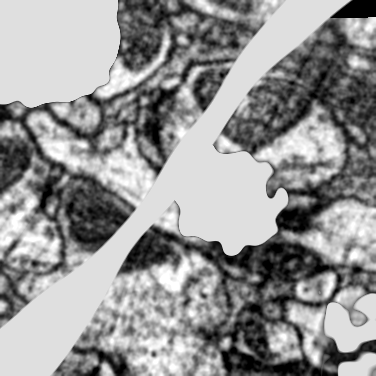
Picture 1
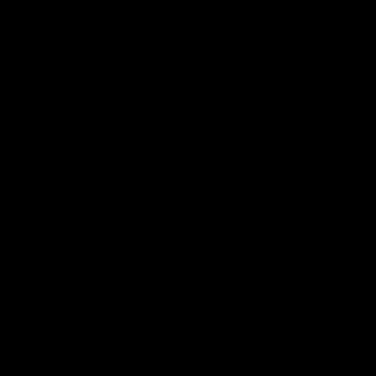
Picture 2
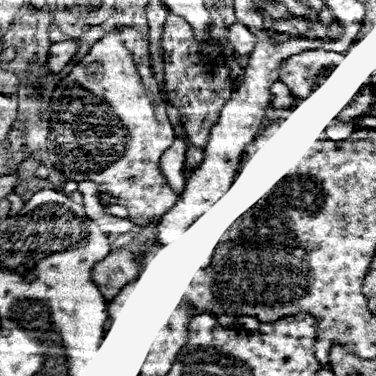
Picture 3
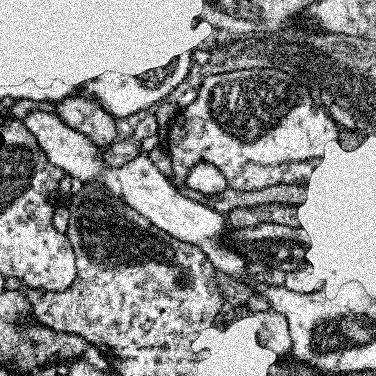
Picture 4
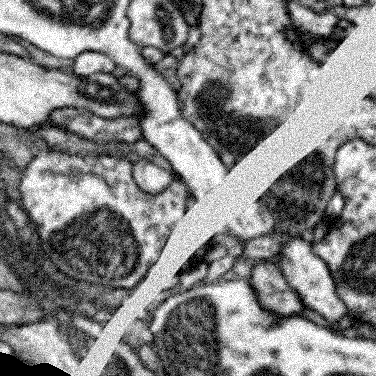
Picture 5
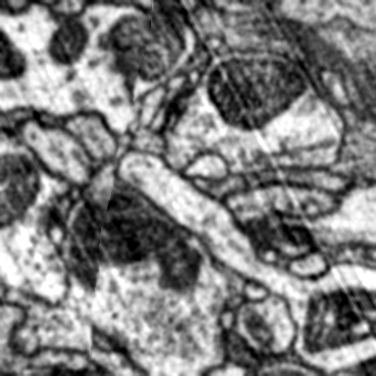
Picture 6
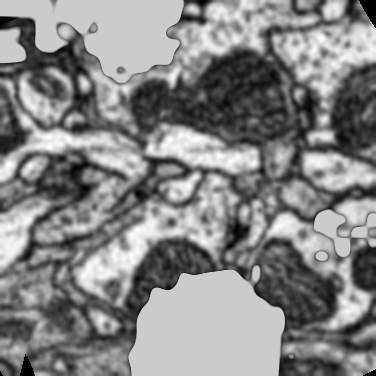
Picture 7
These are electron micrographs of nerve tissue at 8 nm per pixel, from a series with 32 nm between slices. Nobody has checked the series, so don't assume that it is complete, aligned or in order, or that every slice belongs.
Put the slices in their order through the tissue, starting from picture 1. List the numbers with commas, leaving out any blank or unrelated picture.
1, 4, 5, 6, 7, 3

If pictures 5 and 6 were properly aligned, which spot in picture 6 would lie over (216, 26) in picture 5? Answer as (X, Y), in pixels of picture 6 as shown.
(205, 336)

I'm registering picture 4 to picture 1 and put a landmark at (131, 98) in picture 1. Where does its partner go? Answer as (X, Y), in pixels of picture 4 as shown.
(148, 115)

